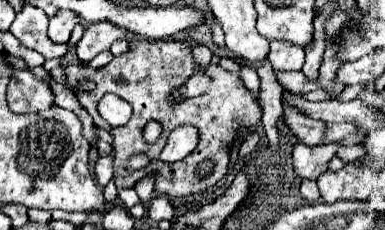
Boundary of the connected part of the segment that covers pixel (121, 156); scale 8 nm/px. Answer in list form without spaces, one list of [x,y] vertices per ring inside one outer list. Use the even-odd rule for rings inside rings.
[[[133,39],[131,41],[131,51],[113,57],[113,61],[101,69],[91,69],[91,67],[81,67],[77,65],[77,59],[73,59],[71,63],[65,65],[65,73],[67,79],[71,83],[71,87],[75,87],[79,81],[89,79],[95,83],[93,91],[79,91],[77,99],[81,101],[81,105],[89,111],[89,115],[93,117],[93,123],[101,129],[109,129],[109,123],[99,115],[97,111],[97,103],[105,93],[115,93],[121,99],[125,99],[131,107],[133,107],[133,115],[129,119],[129,123],[115,127],[111,133],[115,135],[113,141],[113,151],[115,151],[115,185],[117,189],[125,189],[125,187],[133,187],[141,177],[149,175],[151,171],[157,171],[157,183],[155,183],[155,191],[159,195],[167,195],[167,197],[185,197],[191,193],[199,193],[205,189],[211,189],[217,181],[221,181],[221,177],[227,173],[227,163],[229,163],[229,149],[227,145],[235,139],[237,129],[245,127],[245,129],[253,129],[257,125],[257,121],[261,119],[261,107],[255,103],[251,91],[229,71],[225,71],[221,65],[209,65],[209,75],[213,79],[211,89],[207,89],[203,95],[193,97],[193,99],[183,99],[179,103],[171,101],[171,93],[175,89],[179,89],[179,85],[185,85],[185,81],[195,73],[195,61],[191,55],[191,47],[169,39],[169,41],[139,41]],[[147,121],[159,121],[163,125],[163,133],[159,137],[159,141],[155,145],[147,145],[143,141],[143,127],[147,125]],[[181,125],[197,125],[199,129],[199,143],[193,149],[193,153],[189,153],[185,159],[175,161],[175,163],[163,163],[159,159],[163,147],[167,145],[167,137],[173,129],[181,127]],[[133,155],[147,155],[151,159],[151,163],[147,167],[141,169],[141,173],[133,173],[127,169],[127,163]],[[203,161],[213,161],[215,167],[211,171],[211,175],[201,177],[197,173],[197,165]]]

